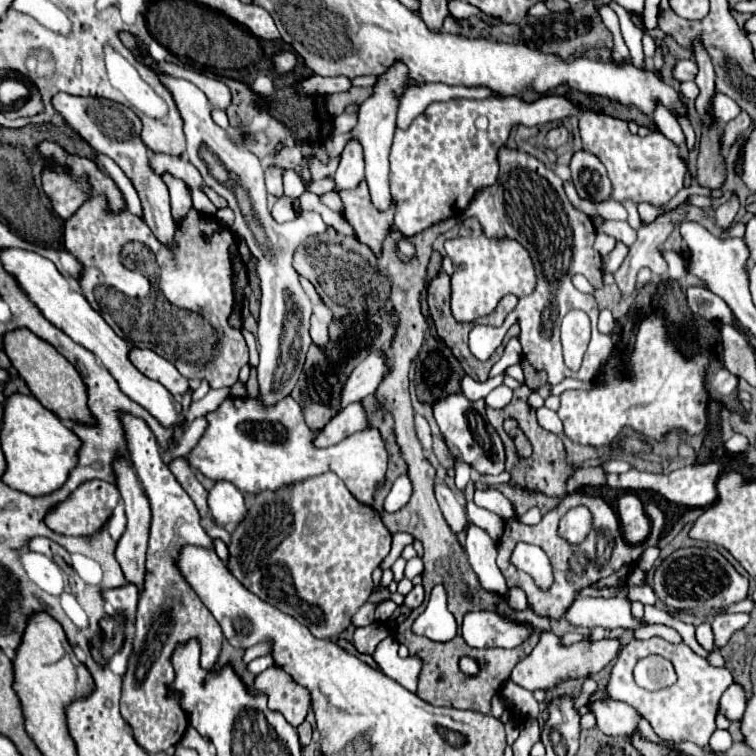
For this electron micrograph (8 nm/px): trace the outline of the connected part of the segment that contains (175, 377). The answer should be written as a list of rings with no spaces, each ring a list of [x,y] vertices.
[[[133,348],[129,352],[129,358],[131,358],[131,362],[137,366],[137,370],[141,374],[145,374],[151,380],[161,382],[173,396],[183,396],[185,392],[191,390],[189,380],[185,376],[181,376],[179,370],[169,360],[161,358],[153,350]]]

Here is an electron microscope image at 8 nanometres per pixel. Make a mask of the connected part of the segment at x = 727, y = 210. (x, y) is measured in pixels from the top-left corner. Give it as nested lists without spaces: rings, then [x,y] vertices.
[[[733,194],[725,204],[721,204],[717,210],[715,210],[715,220],[717,220],[717,226],[719,228],[729,228],[737,210],[741,206],[741,200],[737,194]]]

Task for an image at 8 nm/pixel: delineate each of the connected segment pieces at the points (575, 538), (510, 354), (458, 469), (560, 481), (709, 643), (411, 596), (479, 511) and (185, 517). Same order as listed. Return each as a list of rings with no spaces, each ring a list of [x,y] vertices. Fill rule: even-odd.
[[[575,506],[559,522],[559,536],[569,544],[581,544],[591,532],[593,516],[585,506]]]
[[[511,338],[511,340],[507,342],[507,346],[505,346],[505,352],[503,352],[501,360],[495,364],[491,376],[497,376],[497,374],[501,374],[503,370],[507,370],[511,364],[519,364],[519,362],[521,362],[521,344],[519,344],[517,338]]]
[[[455,460],[455,486],[457,486],[457,490],[465,490],[465,486],[467,486],[467,482],[469,482],[469,474],[471,474],[471,468],[463,462],[463,460]]]
[[[513,396],[513,400],[505,408],[493,410],[493,408],[487,406],[485,412],[487,412],[487,418],[489,418],[491,426],[499,432],[499,436],[501,436],[501,440],[505,444],[505,450],[507,450],[507,472],[513,476],[513,482],[519,484],[521,488],[537,490],[537,492],[543,492],[547,496],[565,496],[565,494],[575,492],[575,490],[579,490],[583,486],[603,486],[605,484],[605,472],[603,472],[601,466],[587,468],[587,470],[577,470],[577,472],[573,472],[569,468],[569,464],[565,462],[565,450],[563,450],[561,438],[557,434],[551,434],[551,432],[543,430],[537,424],[535,412],[527,404],[527,396]],[[505,418],[515,418],[521,424],[521,430],[527,434],[529,442],[533,442],[533,456],[531,458],[519,458],[513,440],[503,430],[503,420]]]
[[[699,624],[695,630],[695,638],[707,652],[713,650],[713,632],[711,632],[709,624]]]
[[[413,586],[413,590],[411,590],[411,592],[405,596],[403,606],[407,606],[407,608],[417,608],[417,606],[421,606],[423,598],[425,598],[423,588],[421,588],[421,586]]]
[[[470,502],[466,503],[466,512],[469,520],[475,526],[485,528],[495,542],[499,540],[499,536],[503,534],[503,528],[505,528],[505,524],[503,524],[503,520],[499,516],[493,512],[489,512],[489,510],[485,510],[485,508],[479,508],[475,504],[470,504]]]
[[[121,416],[127,444],[131,452],[131,462],[135,466],[137,476],[143,482],[145,494],[151,506],[151,534],[147,548],[147,576],[145,590],[139,596],[137,608],[137,636],[133,646],[133,658],[129,660],[129,668],[123,676],[123,694],[121,694],[121,716],[133,728],[133,736],[141,748],[155,754],[167,750],[177,744],[187,726],[187,714],[179,704],[179,694],[169,696],[169,686],[175,680],[175,672],[171,666],[173,650],[183,642],[201,636],[201,668],[211,670],[219,658],[223,632],[193,588],[187,584],[183,574],[179,572],[177,558],[183,546],[193,544],[201,548],[213,548],[213,538],[203,530],[199,512],[187,492],[171,474],[169,466],[163,464],[161,448],[149,430],[149,426],[135,416]]]

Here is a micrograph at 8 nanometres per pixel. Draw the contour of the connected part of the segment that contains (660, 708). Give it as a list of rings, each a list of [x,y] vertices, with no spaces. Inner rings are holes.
[[[649,638],[649,640],[631,640],[619,654],[617,664],[613,666],[611,678],[607,682],[609,696],[617,702],[625,702],[633,708],[639,710],[639,714],[653,726],[655,734],[661,736],[663,740],[673,740],[673,742],[693,742],[701,748],[709,744],[711,734],[715,732],[715,716],[719,710],[719,698],[721,694],[733,684],[733,676],[727,668],[713,668],[707,664],[705,658],[697,656],[687,644],[669,644],[663,638]],[[649,654],[659,654],[667,658],[675,672],[677,672],[677,682],[669,688],[661,688],[657,692],[639,688],[633,680],[633,668],[635,664],[649,656]]]

